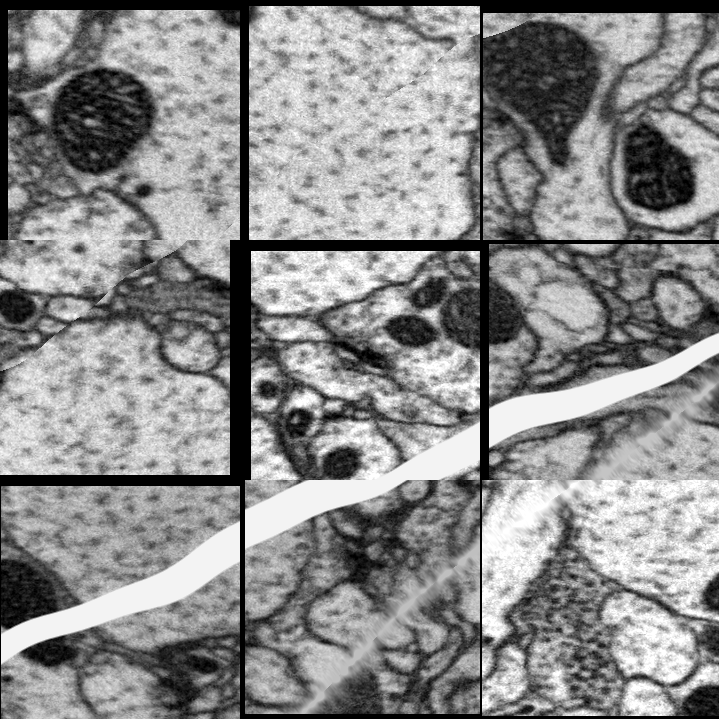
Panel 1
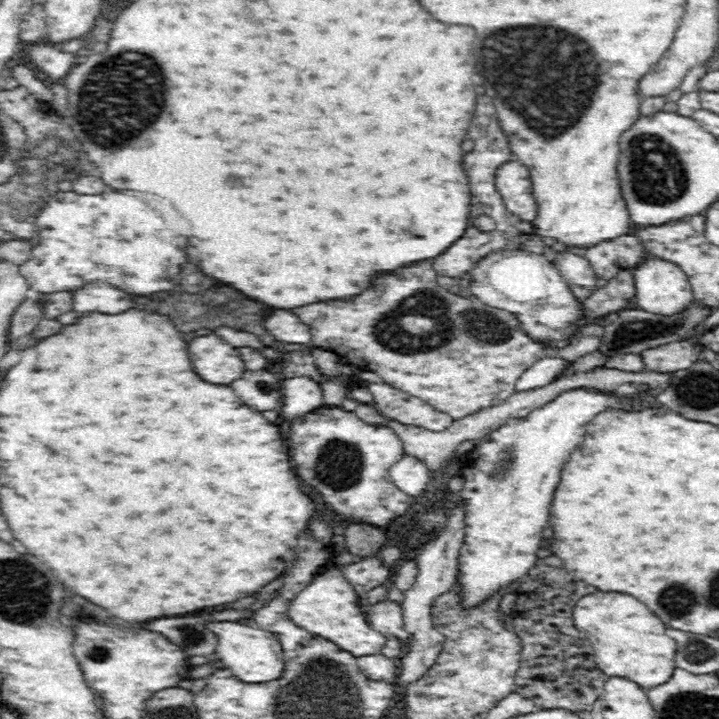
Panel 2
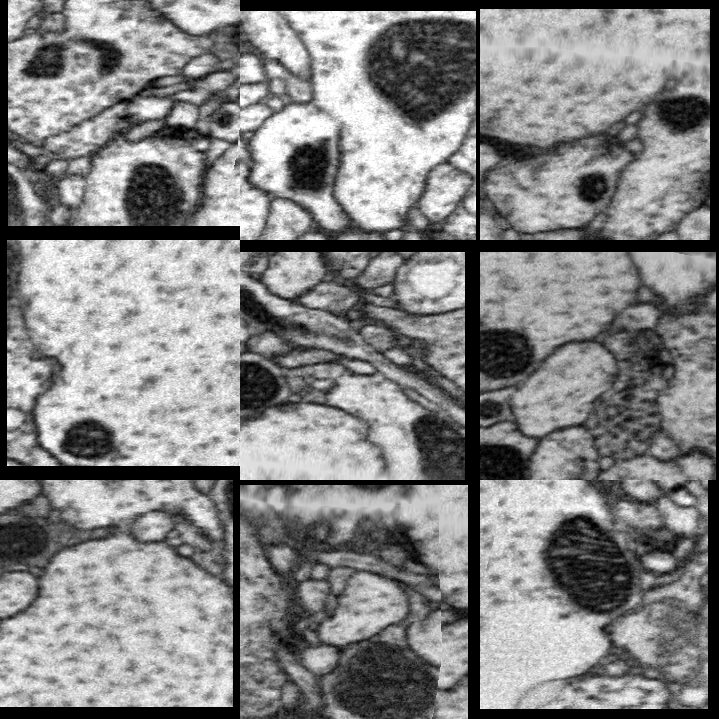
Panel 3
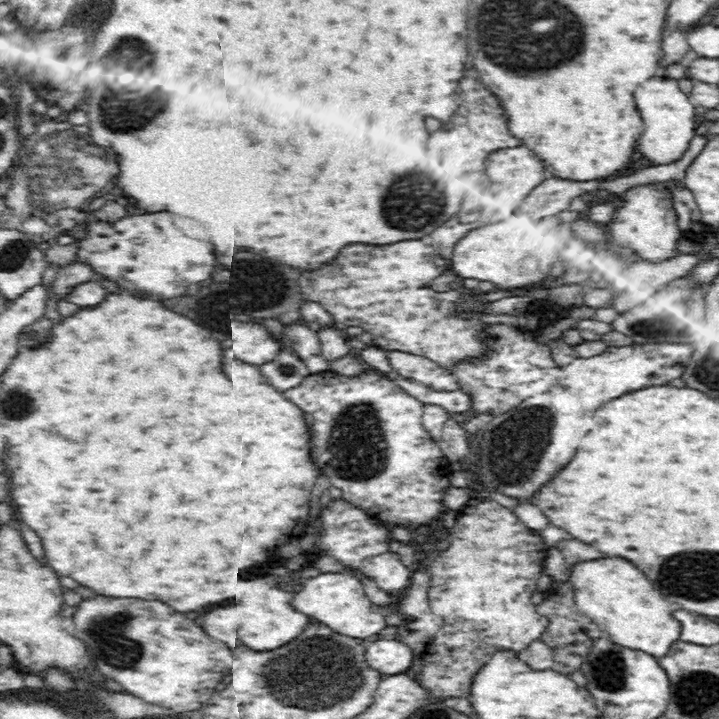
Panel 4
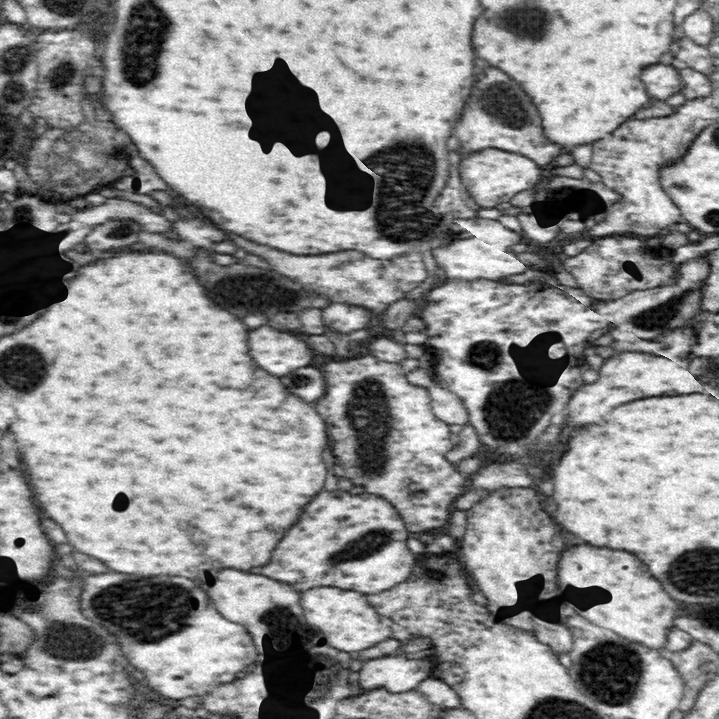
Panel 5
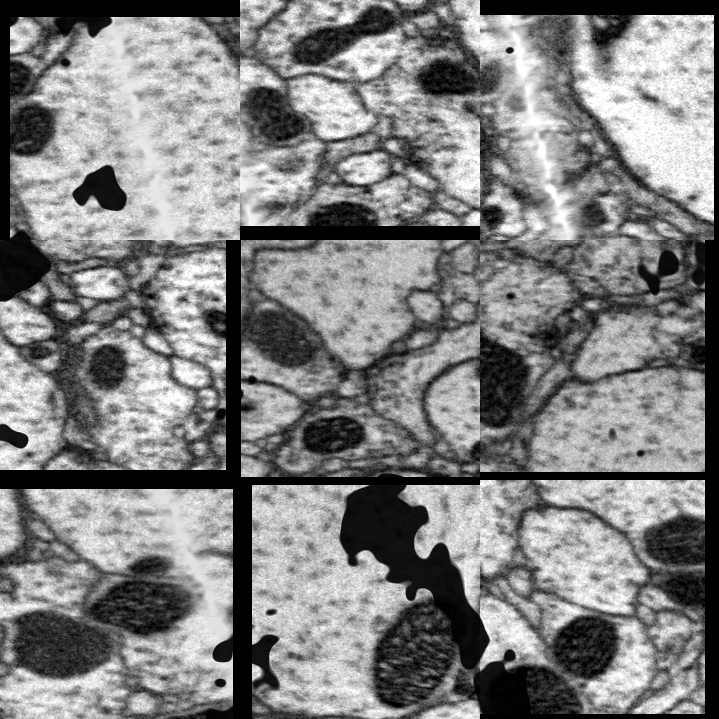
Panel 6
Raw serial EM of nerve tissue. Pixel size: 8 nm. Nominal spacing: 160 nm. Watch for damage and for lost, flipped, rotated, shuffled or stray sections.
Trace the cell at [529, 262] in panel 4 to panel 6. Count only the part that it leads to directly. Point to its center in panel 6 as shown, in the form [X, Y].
[471, 718]

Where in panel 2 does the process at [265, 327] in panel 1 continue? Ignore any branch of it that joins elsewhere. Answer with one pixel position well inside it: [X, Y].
[285, 326]

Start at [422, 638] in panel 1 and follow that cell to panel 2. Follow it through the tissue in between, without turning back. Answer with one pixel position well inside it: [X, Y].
[388, 617]

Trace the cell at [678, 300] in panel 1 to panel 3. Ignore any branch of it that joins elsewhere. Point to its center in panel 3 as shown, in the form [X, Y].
[297, 267]

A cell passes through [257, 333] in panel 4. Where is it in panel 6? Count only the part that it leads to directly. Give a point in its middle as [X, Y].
[23, 325]

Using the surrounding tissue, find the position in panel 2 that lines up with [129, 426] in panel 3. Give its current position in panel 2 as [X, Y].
[367, 210]

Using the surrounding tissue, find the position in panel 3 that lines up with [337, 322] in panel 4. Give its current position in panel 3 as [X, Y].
[167, 69]

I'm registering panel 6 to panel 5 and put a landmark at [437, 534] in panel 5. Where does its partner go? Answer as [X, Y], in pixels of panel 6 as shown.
[425, 26]

